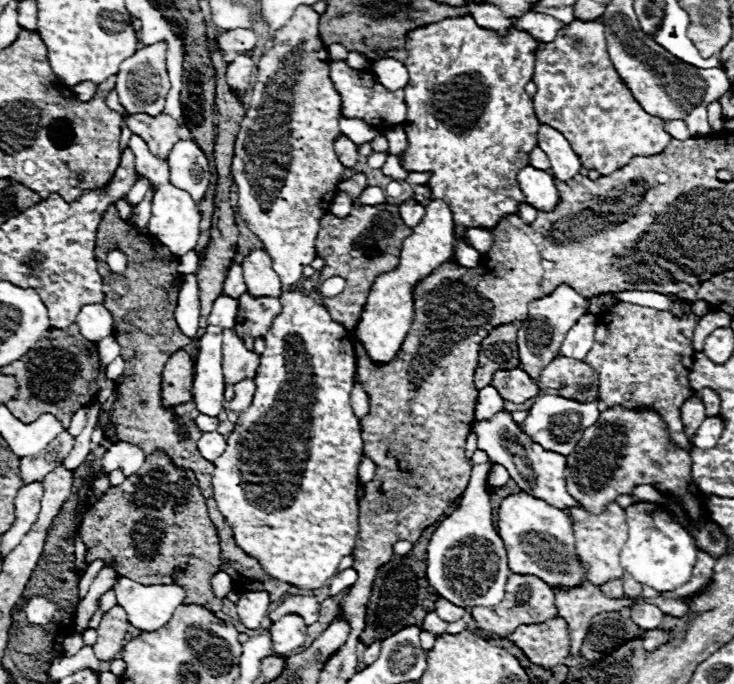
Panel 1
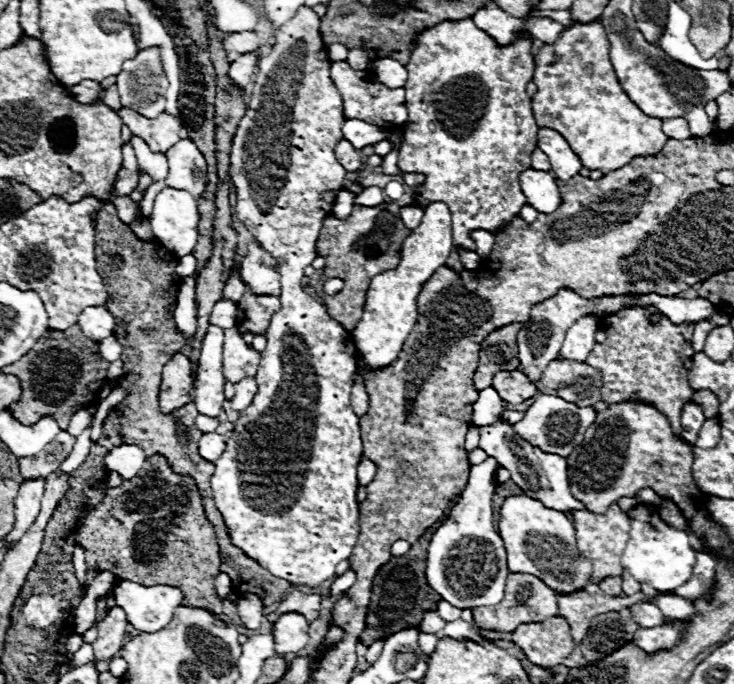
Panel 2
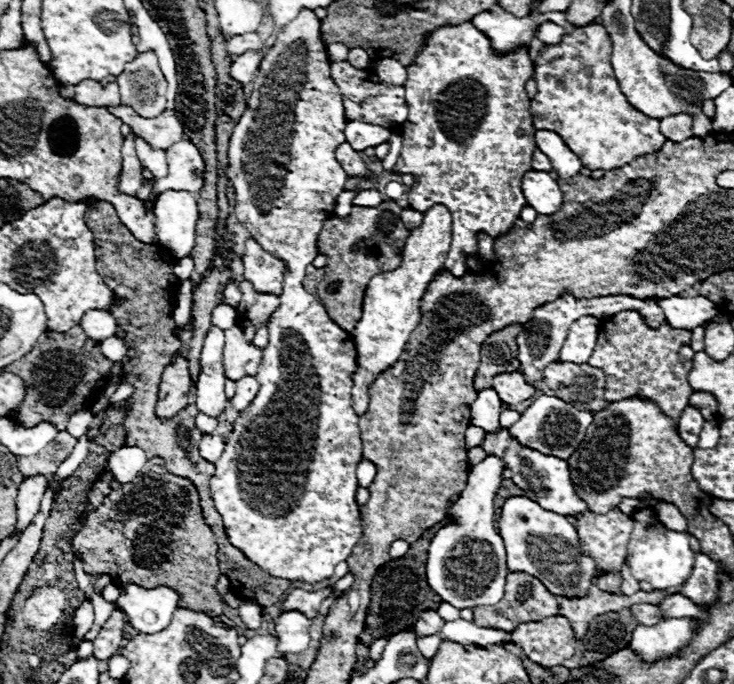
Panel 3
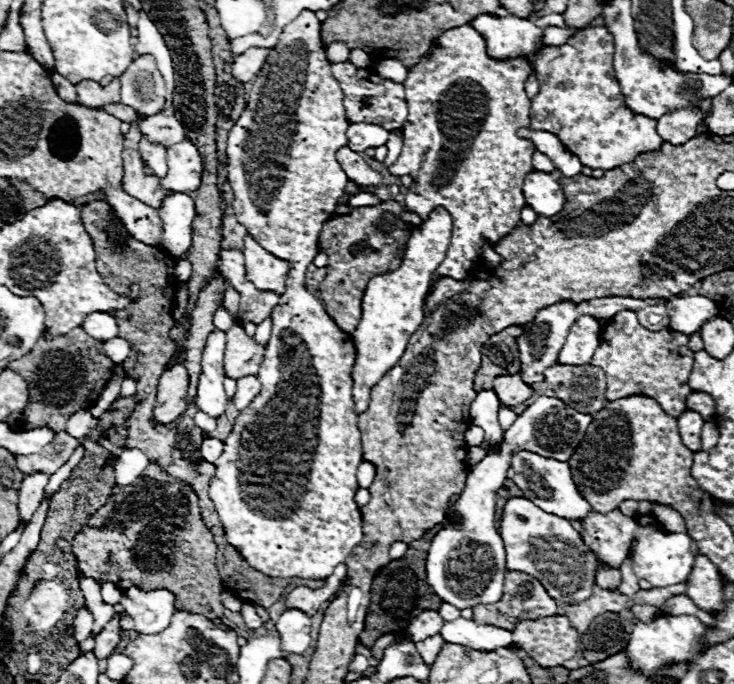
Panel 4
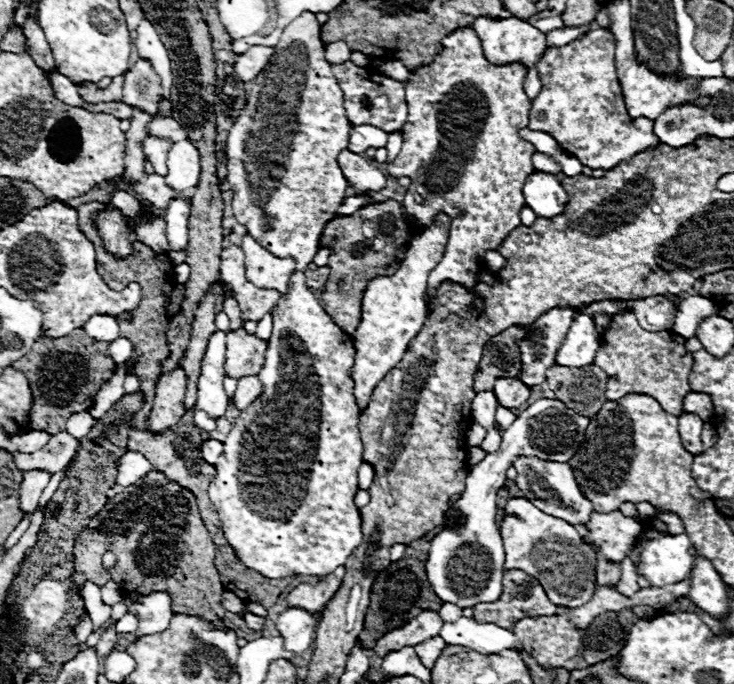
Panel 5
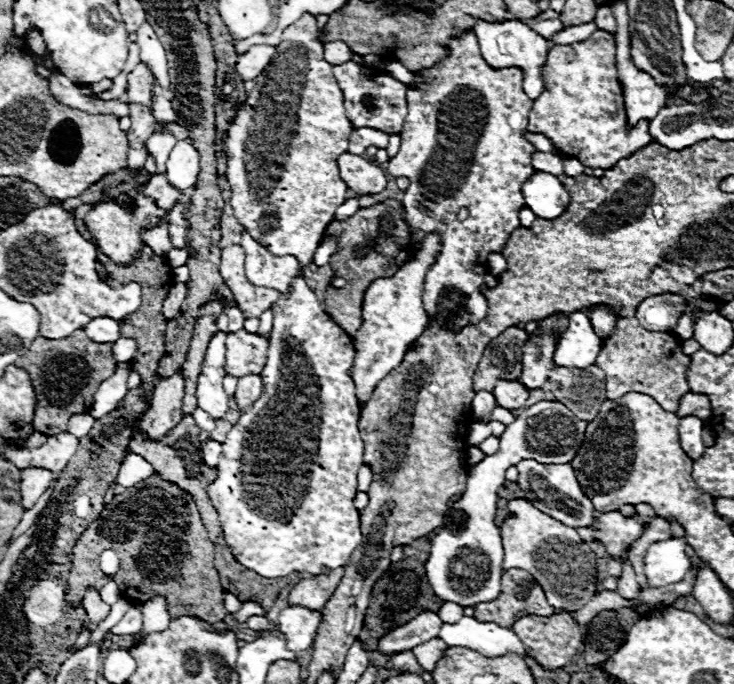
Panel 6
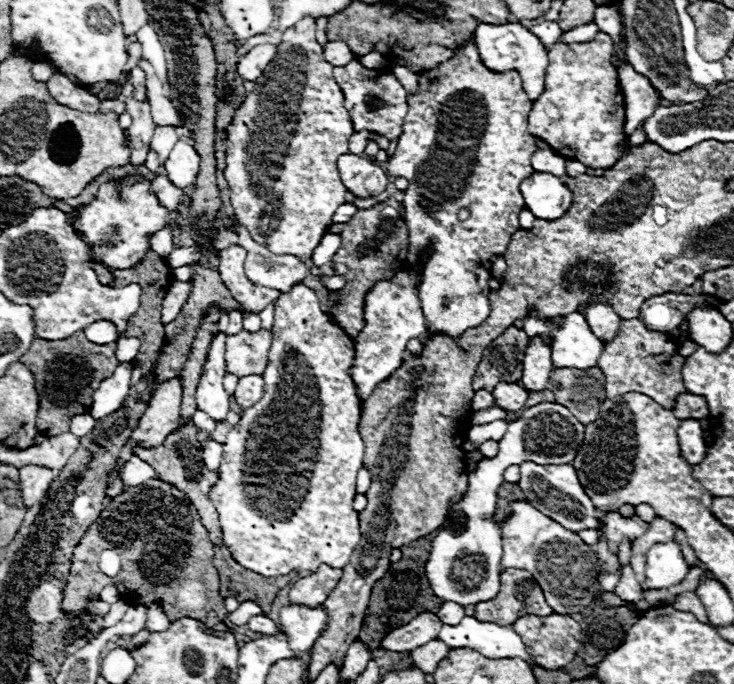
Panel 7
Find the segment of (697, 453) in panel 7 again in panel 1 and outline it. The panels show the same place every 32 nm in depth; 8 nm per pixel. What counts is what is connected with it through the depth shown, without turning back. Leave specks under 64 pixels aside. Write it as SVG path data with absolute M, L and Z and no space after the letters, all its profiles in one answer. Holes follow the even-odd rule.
M692 394L684 404L682 404L682 422L686 428L688 436L694 436L694 432L698 430L698 426L702 424L702 420L706 418L706 408L702 404L700 398L696 398L696 394Z

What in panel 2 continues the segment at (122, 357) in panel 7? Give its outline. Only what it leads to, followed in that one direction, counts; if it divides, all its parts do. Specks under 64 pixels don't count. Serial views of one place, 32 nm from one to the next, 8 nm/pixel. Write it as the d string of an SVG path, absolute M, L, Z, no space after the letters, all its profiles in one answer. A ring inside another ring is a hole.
M114 336L98 342L98 346L100 346L100 356L106 362L114 362L114 360L118 360L122 356L122 344Z

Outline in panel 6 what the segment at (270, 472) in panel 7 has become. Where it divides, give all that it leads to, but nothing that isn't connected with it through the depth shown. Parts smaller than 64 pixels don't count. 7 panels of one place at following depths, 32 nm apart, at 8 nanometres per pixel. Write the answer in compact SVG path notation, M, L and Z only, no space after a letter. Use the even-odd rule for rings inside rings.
M304 276L292 280L290 290L280 296L272 310L274 328L266 352L266 366L260 372L264 394L250 408L242 410L238 422L228 432L222 464L216 468L218 478L210 484L208 496L218 510L224 540L242 566L264 578L282 578L292 572L316 576L322 574L322 568L334 570L344 566L362 542L360 512L354 508L354 496L358 492L356 474L364 464L364 442L358 432L360 406L350 378L356 350L352 336L322 310L320 300L306 286Z

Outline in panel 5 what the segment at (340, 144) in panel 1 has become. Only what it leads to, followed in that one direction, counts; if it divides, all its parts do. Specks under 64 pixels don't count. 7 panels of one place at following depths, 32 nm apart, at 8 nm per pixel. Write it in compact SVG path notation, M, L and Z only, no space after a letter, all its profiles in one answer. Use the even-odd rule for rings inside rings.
M344 148L338 154L338 164L340 164L346 180L356 188L358 194L380 190L386 186L384 174L378 168L370 166L360 154L350 152L348 148Z

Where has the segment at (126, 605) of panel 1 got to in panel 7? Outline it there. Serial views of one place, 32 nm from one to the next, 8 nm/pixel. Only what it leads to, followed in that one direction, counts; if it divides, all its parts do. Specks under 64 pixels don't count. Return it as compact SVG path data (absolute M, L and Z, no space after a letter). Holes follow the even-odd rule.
M154 602L154 604L146 606L146 624L144 624L144 628L148 632L164 632L168 626L170 626L170 620L164 614L160 602Z

